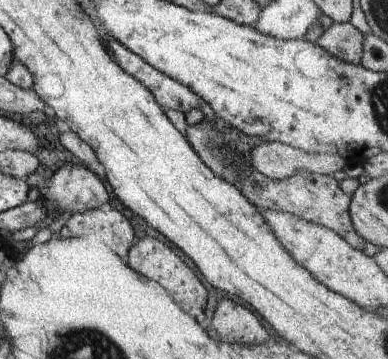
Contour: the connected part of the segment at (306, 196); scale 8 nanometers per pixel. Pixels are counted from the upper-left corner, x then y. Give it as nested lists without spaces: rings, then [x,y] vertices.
[[[252,171],[242,177],[238,188],[249,202],[260,207],[262,211],[274,209],[293,213],[306,221],[330,228],[353,248],[361,250],[364,247],[365,239],[356,233],[349,216],[351,195],[344,193],[339,181],[332,176],[300,172],[292,175],[290,179],[278,180]]]

